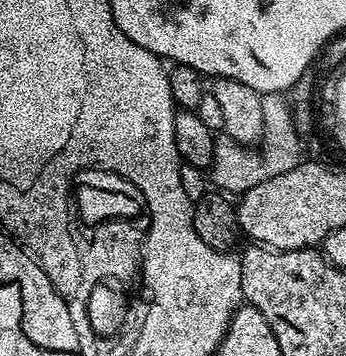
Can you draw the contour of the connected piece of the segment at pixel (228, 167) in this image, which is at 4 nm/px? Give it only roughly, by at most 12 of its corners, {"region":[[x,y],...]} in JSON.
{"region":[[280,93],[262,96],[261,154],[213,142],[211,181],[225,195],[302,164],[303,138]]}

